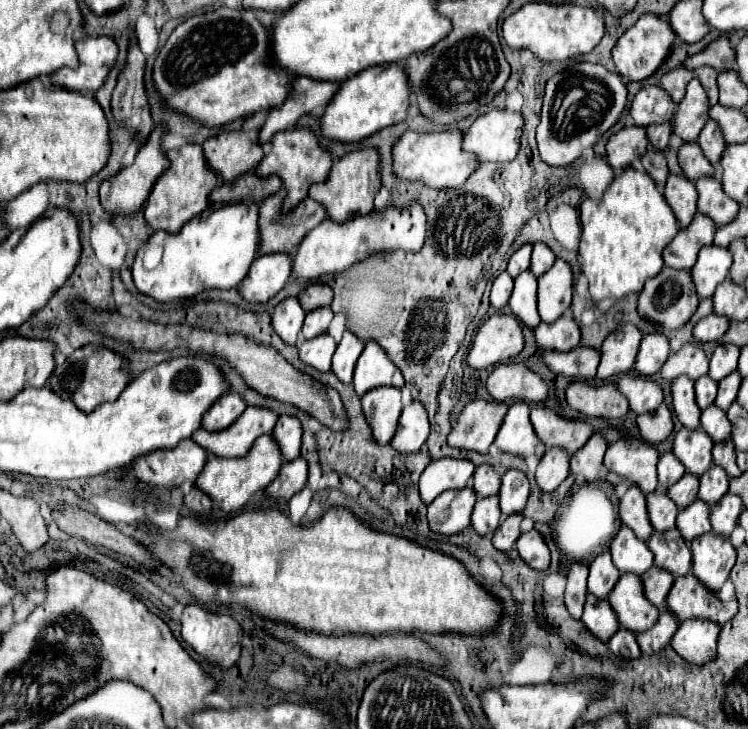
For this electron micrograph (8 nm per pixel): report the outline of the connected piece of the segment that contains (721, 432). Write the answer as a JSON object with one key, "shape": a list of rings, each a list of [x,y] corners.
{"shape":[[[711,404],[711,408],[703,410],[701,426],[715,442],[723,442],[731,436],[731,422],[727,420],[727,412],[715,404]]]}

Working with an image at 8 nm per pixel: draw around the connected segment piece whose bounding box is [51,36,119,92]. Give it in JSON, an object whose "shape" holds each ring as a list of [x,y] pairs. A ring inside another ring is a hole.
{"shape":[[[109,36],[85,38],[85,42],[81,38],[77,40],[77,54],[79,68],[61,68],[51,74],[51,82],[79,92],[97,92],[115,66],[119,54],[117,44]]]}

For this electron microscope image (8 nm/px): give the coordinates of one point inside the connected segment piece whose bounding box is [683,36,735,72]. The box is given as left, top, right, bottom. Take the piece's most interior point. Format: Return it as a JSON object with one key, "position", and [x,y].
{"position":[720,55]}

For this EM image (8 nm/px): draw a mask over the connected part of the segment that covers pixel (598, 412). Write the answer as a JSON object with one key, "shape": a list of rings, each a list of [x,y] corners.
{"shape":[[[573,380],[567,386],[565,398],[573,410],[579,410],[589,418],[595,418],[595,416],[621,418],[629,410],[627,398],[611,382],[603,386],[593,386],[583,380]]]}

